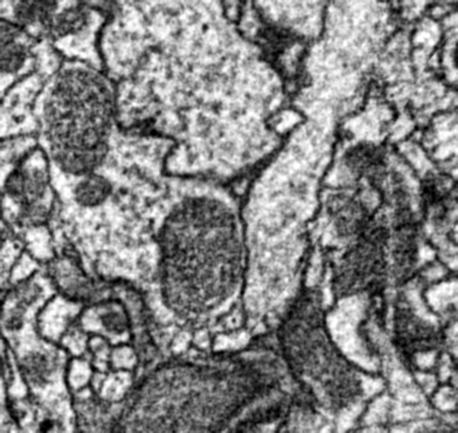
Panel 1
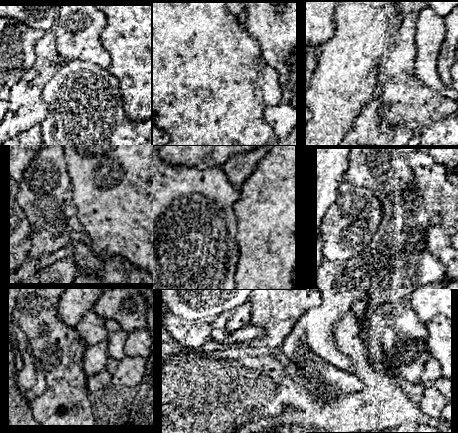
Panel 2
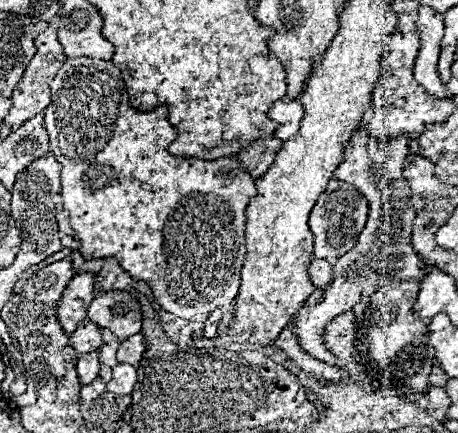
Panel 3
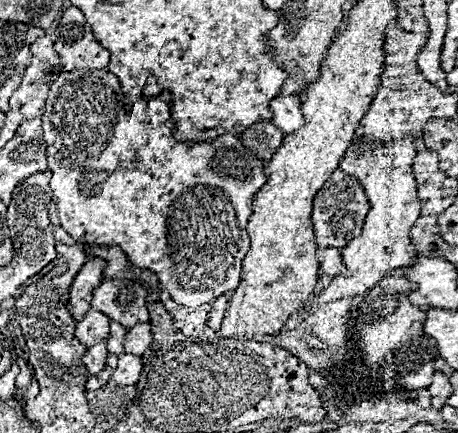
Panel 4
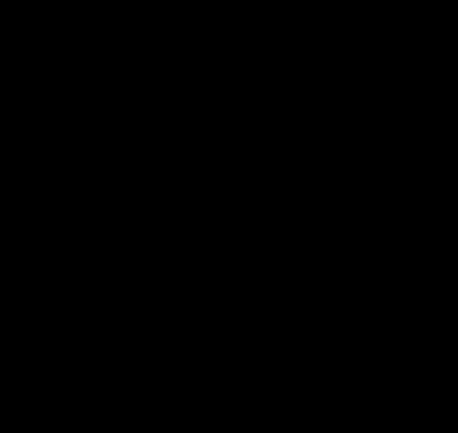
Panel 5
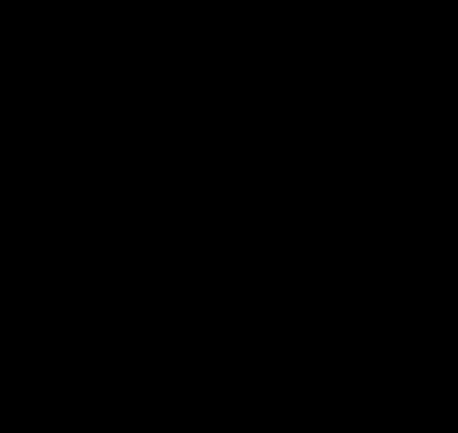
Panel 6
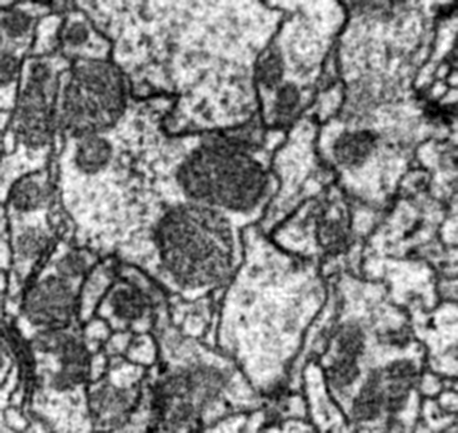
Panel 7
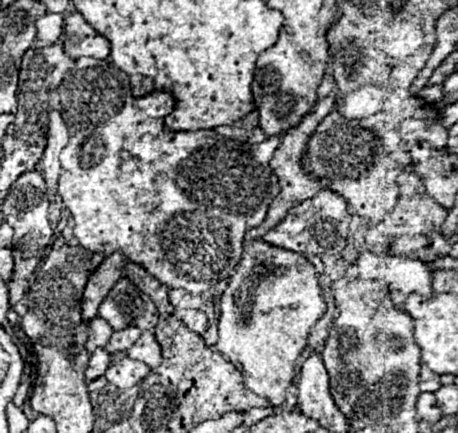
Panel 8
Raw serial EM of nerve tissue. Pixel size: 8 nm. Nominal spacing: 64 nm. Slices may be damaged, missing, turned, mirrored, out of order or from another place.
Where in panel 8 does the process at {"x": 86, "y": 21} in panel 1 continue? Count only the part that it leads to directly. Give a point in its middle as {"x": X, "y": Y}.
{"x": 80, "y": 40}

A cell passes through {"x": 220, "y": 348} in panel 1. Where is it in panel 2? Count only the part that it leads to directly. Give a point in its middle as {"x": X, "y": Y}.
{"x": 249, "y": 333}

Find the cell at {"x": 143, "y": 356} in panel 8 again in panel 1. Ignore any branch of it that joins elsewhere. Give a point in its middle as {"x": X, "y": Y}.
{"x": 124, "y": 358}

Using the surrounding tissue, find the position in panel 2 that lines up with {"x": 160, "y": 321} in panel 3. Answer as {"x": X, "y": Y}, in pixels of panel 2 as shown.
{"x": 169, "y": 322}

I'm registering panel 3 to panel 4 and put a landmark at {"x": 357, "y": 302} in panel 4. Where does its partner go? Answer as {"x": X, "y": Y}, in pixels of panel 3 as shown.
{"x": 353, "y": 312}

